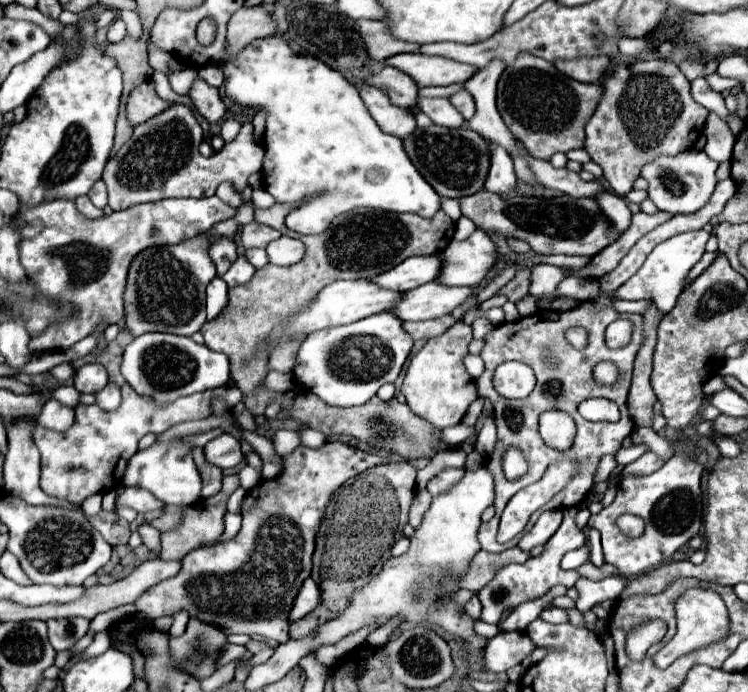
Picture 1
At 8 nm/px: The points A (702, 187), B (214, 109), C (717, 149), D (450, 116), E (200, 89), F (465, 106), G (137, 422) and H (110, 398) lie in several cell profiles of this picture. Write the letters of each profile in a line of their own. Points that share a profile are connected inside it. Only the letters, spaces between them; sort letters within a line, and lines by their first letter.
A
B E
C
D
F
G
H

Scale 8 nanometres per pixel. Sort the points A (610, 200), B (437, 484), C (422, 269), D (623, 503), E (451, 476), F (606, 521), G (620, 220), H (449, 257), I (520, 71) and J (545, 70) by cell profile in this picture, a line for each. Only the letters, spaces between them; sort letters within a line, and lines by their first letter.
A G
B E
C
D F
H
I J

